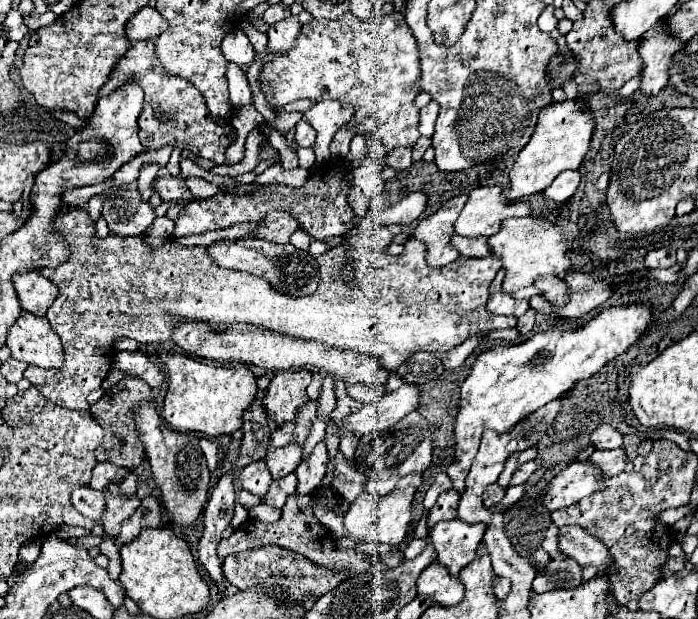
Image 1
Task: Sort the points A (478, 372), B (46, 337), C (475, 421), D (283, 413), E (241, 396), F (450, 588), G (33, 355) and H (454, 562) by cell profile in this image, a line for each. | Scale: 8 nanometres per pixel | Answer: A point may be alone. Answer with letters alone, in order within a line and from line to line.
A C
B G
D
E
F
H

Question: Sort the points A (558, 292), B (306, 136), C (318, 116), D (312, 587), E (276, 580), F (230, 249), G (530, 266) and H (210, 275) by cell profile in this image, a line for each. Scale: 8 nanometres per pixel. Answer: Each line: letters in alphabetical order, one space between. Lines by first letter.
A
B
C
D E
F
G
H

